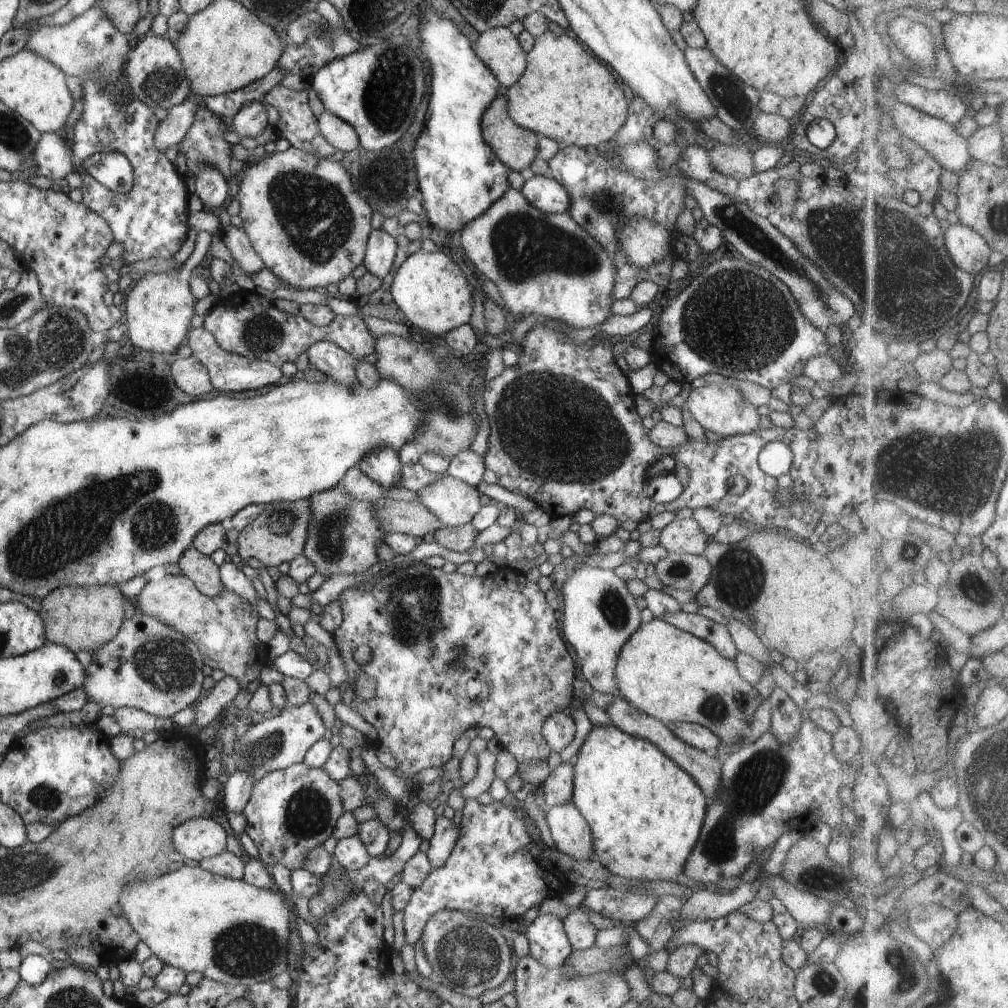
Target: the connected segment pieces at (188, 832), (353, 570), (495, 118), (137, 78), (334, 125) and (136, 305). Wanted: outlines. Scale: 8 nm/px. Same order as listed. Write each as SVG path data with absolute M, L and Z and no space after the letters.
M192 818L172 830L172 844L184 859L200 862L226 852L227 833L216 820Z
M339 483L332 490L314 494L310 499L311 527L308 530L306 546L303 556L306 556L317 572L328 577L332 574L364 574L374 564L380 562L378 558L378 544L384 541L384 530L374 518L372 502L358 500Z
M504 96L494 98L482 116L482 137L498 159L512 172L528 170L536 160L540 134L521 128L508 116Z
M149 33L144 40L133 42L127 60L124 70L130 82L128 86L130 90L134 90L132 92L134 98L138 98L142 104L152 109L169 110L185 102L189 96L192 88L190 88L190 80L186 77L182 58L180 58L178 48L166 36L161 37Z
M324 110L316 122L318 122L320 134L336 151L341 150L348 154L360 147L356 130L336 114L330 114L328 110Z
M190 268L176 272L148 272L140 276L124 295L123 322L128 330L128 338L136 348L146 352L170 355L185 343L191 330L191 320L195 316L197 296L192 295L189 285Z

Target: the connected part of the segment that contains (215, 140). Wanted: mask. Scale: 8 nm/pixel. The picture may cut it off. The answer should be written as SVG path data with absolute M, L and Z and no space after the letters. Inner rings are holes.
M207 107L196 112L196 120L184 140L178 144L178 152L186 155L188 170L196 175L198 166L216 166L227 180L239 175L245 168L244 161L230 156L230 144L224 134L228 126L222 117Z

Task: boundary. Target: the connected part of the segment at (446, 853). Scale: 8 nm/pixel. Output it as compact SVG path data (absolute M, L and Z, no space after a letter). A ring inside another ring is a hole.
M438 817L435 821L433 838L430 840L430 848L426 852L431 867L442 866L454 850L458 838L460 838L460 826L457 828L453 820Z

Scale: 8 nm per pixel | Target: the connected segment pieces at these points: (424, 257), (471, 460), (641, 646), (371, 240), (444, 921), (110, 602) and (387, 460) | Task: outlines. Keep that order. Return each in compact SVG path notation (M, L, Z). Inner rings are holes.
M421 249L412 254L410 258L406 258L394 276L390 291L394 304L398 306L401 314L408 320L407 324L413 329L426 330L434 336L445 336L450 330L469 323L474 312L474 298L472 298L472 290L469 289L466 275L456 260L445 250L425 252Z
M466 448L451 459L446 473L456 480L470 484L472 488L478 488L478 484L484 480L486 470L484 458L476 452L472 452L470 448Z
M656 617L650 622L642 623L626 640L616 658L614 678L618 686L617 696L624 698L638 711L665 724L684 722L704 726L720 738L720 746L738 746L746 741L752 714L763 700L758 690L744 681L733 659L724 658L712 644Z
M373 230L368 238L364 266L367 272L386 278L392 270L397 250L396 236L385 230Z
M445 909L436 912L426 922L426 926L420 934L420 941L426 958L434 971L432 977L464 997L476 998L488 990L499 988L514 971L512 950L502 936L501 930L483 920L466 916L462 911Z
M114 583L94 586L58 586L42 599L38 614L45 622L47 642L66 646L74 654L87 650L94 654L118 634L124 617L126 599Z
M382 448L376 452L368 452L366 458L362 458L357 466L370 480L389 491L398 484L404 465L394 448Z

